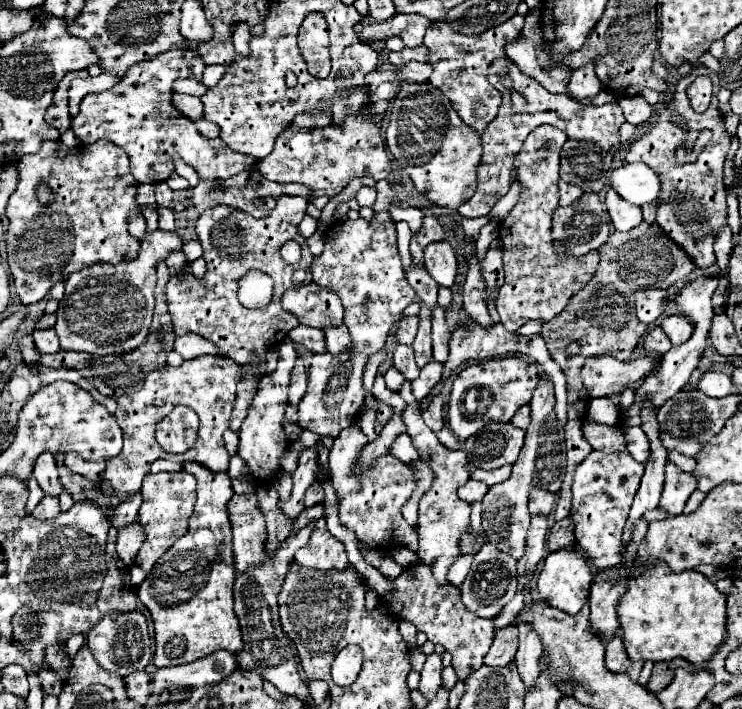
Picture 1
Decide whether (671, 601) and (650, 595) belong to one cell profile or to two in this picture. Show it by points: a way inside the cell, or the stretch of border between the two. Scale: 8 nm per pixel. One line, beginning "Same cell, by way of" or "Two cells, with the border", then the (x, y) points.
Same cell, by way of (661, 602)

